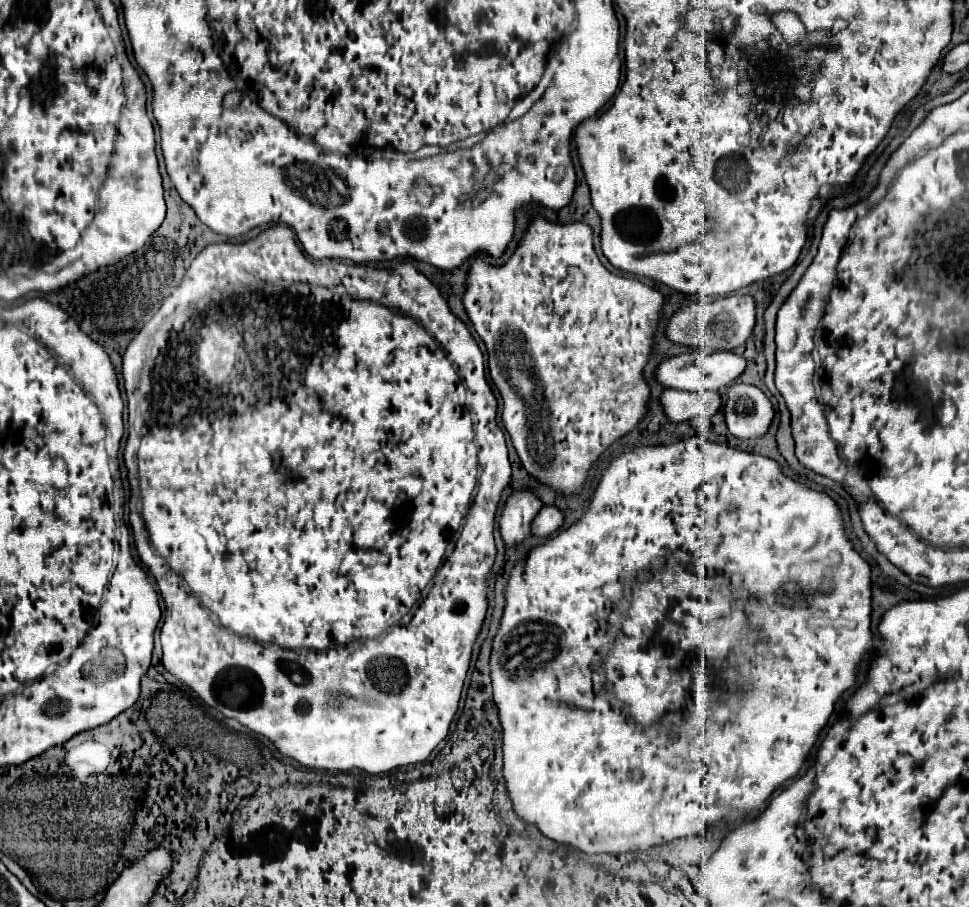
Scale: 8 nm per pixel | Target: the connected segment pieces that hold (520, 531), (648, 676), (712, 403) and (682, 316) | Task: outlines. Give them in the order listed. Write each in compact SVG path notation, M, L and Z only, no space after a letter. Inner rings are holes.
M528 487L510 493L500 515L500 533L506 545L520 543L524 537L530 535L530 523L540 507L540 497Z
M700 435L670 445L636 447L612 459L610 467L606 467L600 483L596 485L588 511L568 529L556 531L546 537L544 543L534 545L524 559L512 565L508 573L504 593L506 605L496 637L492 639L488 665L492 697L502 725L504 787L508 799L512 801L514 813L526 825L534 825L544 837L560 845L572 845L588 855L622 855L628 851L644 853L650 847L666 845L680 837L702 835L708 825L726 827L764 811L764 801L768 801L768 797L788 779L798 775L822 729L828 725L836 701L854 685L864 657L876 651L876 639L870 631L870 575L872 571L868 561L846 537L844 519L836 501L826 493L818 493L786 477L774 459L738 451L720 443L710 443ZM810 617L824 617L826 623L812 627ZM590 663L600 663L593 669L598 675L598 680L594 679L594 682Z
M664 389L660 395L660 405L672 421L680 419L692 419L692 417L712 417L722 401L718 393L704 391L704 393L686 393L686 391L674 391L674 389Z
M730 295L730 297L718 297L714 301L698 301L680 307L670 319L664 329L666 337L672 343L686 345L686 347L710 347L720 351L730 351L742 345L754 327L754 299L750 295Z

